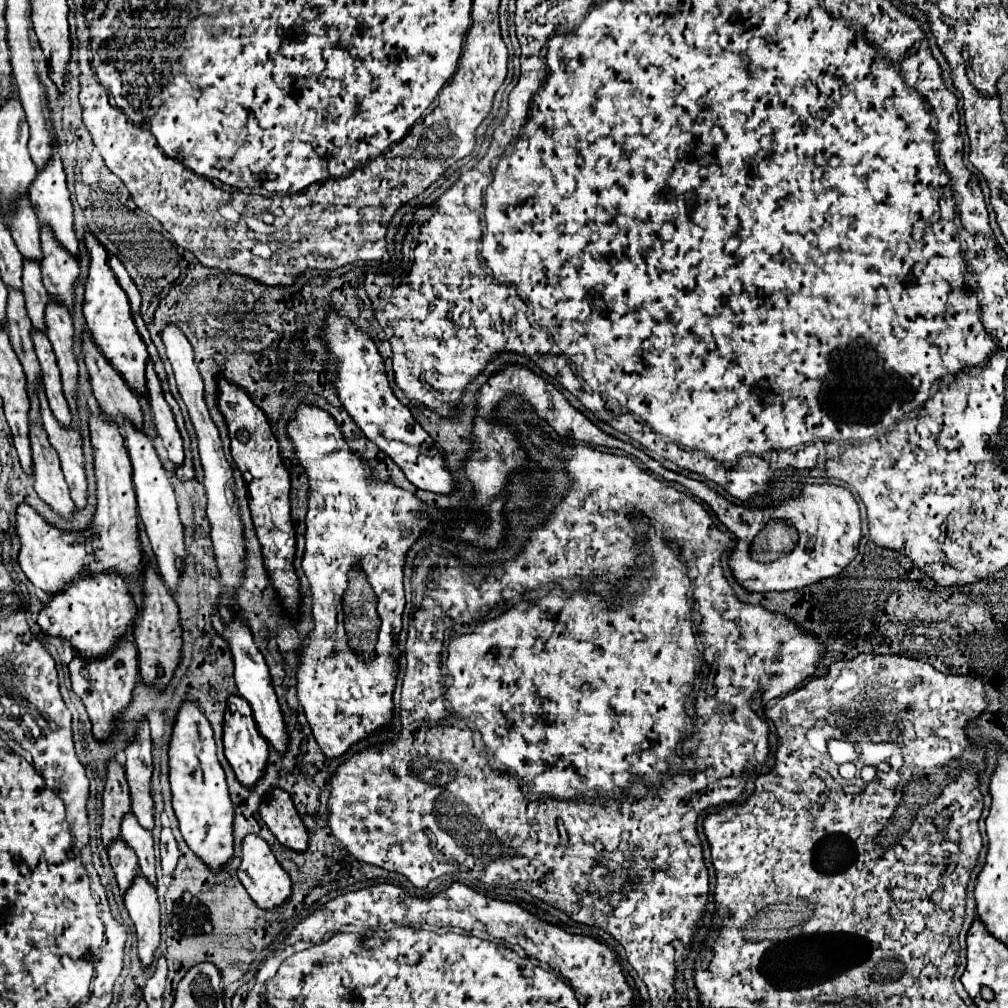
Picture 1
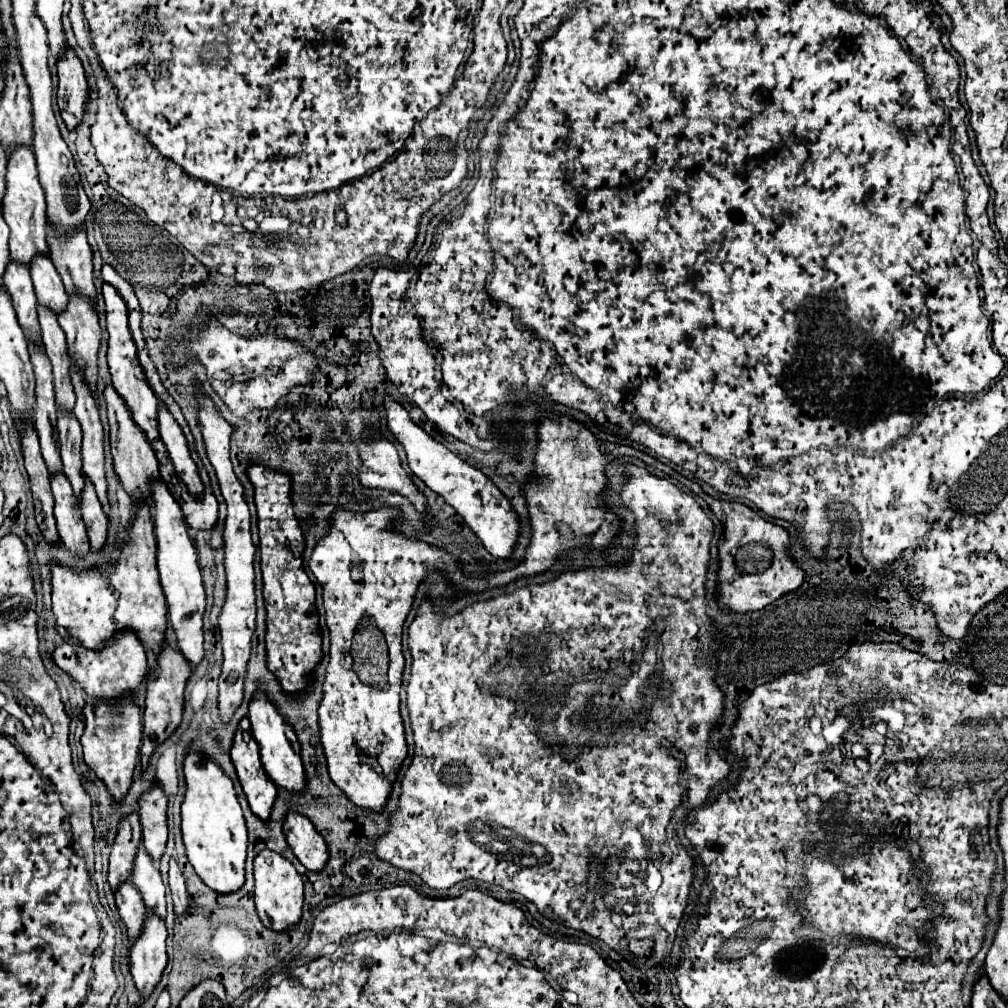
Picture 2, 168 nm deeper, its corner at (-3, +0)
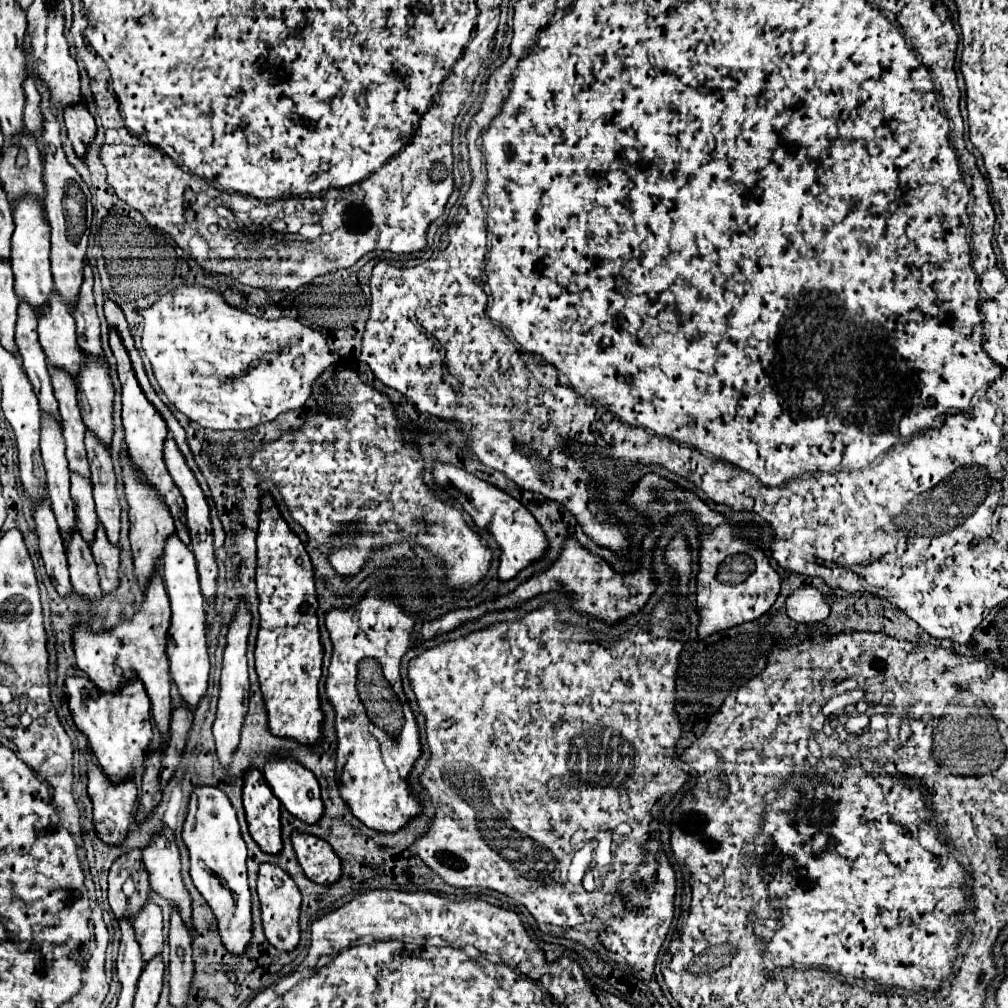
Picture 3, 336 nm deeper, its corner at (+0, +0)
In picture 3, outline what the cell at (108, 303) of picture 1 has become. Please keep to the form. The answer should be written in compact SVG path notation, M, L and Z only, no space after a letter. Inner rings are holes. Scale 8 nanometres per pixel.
M110 327L110 349L116 357L116 365L118 365L118 379L122 383L122 423L124 423L124 429L126 429L126 447L128 447L128 453L134 461L134 465L144 473L146 481L150 485L156 487L156 491L162 495L164 503L168 505L174 521L176 521L176 533L178 537L188 545L190 543L190 533L188 533L188 527L186 527L186 521L180 521L182 517L182 507L184 507L184 499L178 491L178 487L174 485L166 465L164 465L164 455L162 455L162 445L164 445L164 439L168 435L168 427L162 419L162 415L156 411L156 407L146 399L144 391L140 389L138 381L136 381L136 375L132 371L132 363L130 363L130 357L128 357L128 351L124 349L124 343L118 335L118 331L114 327Z

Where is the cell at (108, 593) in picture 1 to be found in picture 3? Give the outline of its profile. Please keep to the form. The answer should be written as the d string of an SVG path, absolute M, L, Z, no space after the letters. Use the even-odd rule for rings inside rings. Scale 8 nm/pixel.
M86 673L68 675L64 681L64 689L68 693L68 705L74 717L74 723L86 733L88 743L98 757L102 771L112 781L124 781L142 771L144 753L148 751L154 733L152 733L152 715L150 715L150 699L140 679L132 679L114 693L106 693L98 689Z

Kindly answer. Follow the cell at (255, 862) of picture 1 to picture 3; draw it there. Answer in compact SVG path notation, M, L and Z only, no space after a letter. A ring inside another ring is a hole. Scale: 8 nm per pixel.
M262 863L258 871L258 897L262 907L262 925L266 939L280 951L292 951L298 945L300 939L300 927L298 927L298 915L300 915L300 889L296 887L294 879L284 873L282 867L272 863Z

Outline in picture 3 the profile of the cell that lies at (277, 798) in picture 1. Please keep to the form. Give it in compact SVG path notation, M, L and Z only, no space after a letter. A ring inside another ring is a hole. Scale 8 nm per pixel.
M294 831L292 845L298 857L298 863L310 881L332 885L332 881L340 877L340 859L324 839Z

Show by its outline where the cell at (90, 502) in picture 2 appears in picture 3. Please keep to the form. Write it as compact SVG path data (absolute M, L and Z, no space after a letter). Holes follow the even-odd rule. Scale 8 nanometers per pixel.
M98 523L94 541L92 541L92 555L98 565L98 579L104 593L110 593L118 587L118 565L120 565L120 553L114 543L108 541L104 533L104 525Z

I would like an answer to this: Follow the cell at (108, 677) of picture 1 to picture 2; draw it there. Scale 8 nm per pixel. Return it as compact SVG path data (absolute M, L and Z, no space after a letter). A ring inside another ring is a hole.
M119 699L117 703L95 701L85 705L85 733L81 737L83 759L87 767L101 779L115 803L121 803L127 795L135 767L139 765L139 745L141 745L141 711L131 699Z

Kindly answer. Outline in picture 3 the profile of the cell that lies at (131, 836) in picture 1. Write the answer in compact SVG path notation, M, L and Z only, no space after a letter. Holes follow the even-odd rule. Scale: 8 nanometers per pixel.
M152 899L146 901L136 913L136 917L132 917L132 925L142 947L142 957L144 961L150 961L162 951L162 909Z

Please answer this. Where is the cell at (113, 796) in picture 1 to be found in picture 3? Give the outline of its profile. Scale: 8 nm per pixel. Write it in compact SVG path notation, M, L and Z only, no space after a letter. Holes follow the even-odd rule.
M130 849L112 863L112 867L108 871L108 901L110 901L110 909L114 911L116 919L134 917L136 909L140 909L140 905L144 905L144 901L148 901L148 889L150 889L148 871L144 869L140 849Z

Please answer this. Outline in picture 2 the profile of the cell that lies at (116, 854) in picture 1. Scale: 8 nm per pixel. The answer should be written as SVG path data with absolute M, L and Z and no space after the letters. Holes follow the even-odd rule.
M131 881L123 883L117 893L115 893L115 903L119 909L119 915L127 927L127 937L129 937L129 945L135 943L135 939L139 937L139 931L143 929L143 921L147 917L147 909L141 901L139 891L131 885Z

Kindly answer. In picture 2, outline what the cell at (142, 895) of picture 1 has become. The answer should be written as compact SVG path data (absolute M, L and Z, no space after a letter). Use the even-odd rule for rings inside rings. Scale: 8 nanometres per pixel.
M147 915L143 931L131 947L131 975L143 1001L147 1001L153 989L159 985L167 965L165 939L165 923L157 915Z

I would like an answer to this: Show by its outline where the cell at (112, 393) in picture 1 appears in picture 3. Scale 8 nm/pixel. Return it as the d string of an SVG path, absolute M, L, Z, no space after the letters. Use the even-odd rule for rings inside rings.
M124 447L120 451L120 467L122 467L122 483L124 483L124 493L128 501L128 519L130 519L130 543L132 543L132 555L134 555L134 565L136 565L136 577L140 581L140 587L146 585L148 573L156 569L156 561L164 549L166 537L174 531L174 519L170 515L170 509L164 505L160 499L158 491L144 481L144 477L138 473L136 465L132 463L128 449Z

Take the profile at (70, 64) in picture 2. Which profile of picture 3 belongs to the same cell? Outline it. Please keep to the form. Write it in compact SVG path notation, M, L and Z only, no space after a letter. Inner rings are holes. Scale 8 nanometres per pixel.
M84 101L68 105L64 109L64 121L68 127L68 139L76 151L76 155L84 157L86 147L92 143L94 135L96 135L96 123L94 117L90 115L88 107Z

